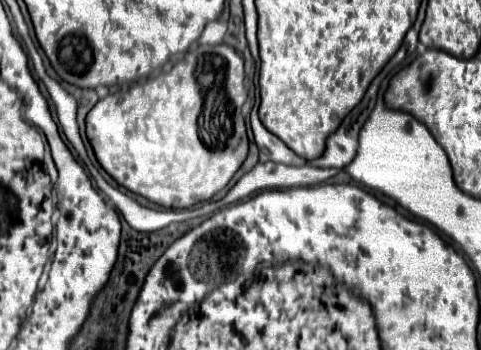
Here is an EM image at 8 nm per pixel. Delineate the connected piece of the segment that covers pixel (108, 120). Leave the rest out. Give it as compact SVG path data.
M219 44L219 46L195 46L191 48L185 58L175 64L169 72L163 72L159 74L157 78L149 78L145 84L135 84L131 86L127 92L115 92L115 94L109 94L105 96L103 100L99 100L87 114L85 118L85 124L87 124L87 138L91 142L91 148L99 160L99 164L103 166L103 170L123 188L159 204L159 206L165 206L165 208L189 208L189 206L195 206L199 202L205 202L209 200L211 196L215 196L219 190L223 190L229 180L235 176L235 172L239 170L239 166L243 164L243 160L247 158L247 152L249 152L249 144L247 144L247 132L245 132L245 120L241 116L241 108L243 108L243 102L247 100L247 92L245 92L245 86L243 86L243 78L245 78L245 70L243 70L243 60L241 56L225 46L225 44Z

